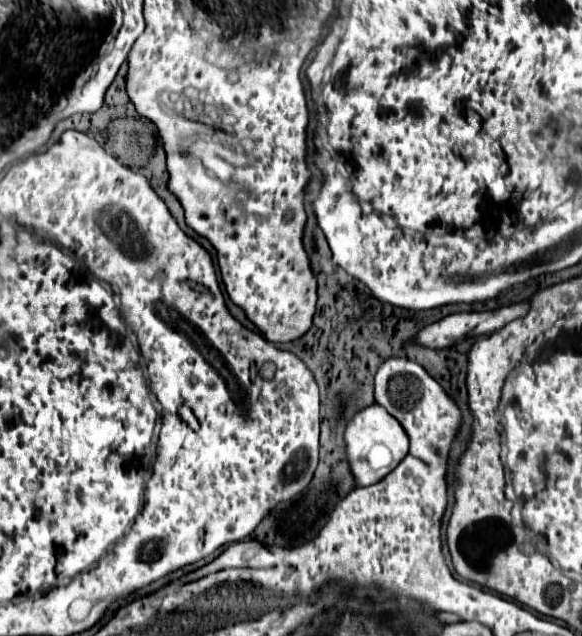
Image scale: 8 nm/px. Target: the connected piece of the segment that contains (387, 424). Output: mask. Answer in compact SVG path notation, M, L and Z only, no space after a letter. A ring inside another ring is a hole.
M372 403L372 405L366 405L364 409L360 409L346 425L344 429L344 441L346 441L346 461L350 465L350 471L354 475L354 485L356 487L366 487L366 485L374 485L378 483L384 475L388 475L408 453L408 435L404 433L402 425L384 409L380 407L378 403ZM374 443L384 443L386 447L392 449L392 465L386 467L386 469L378 469L378 471L372 471L366 463L366 453L368 449L374 445Z

